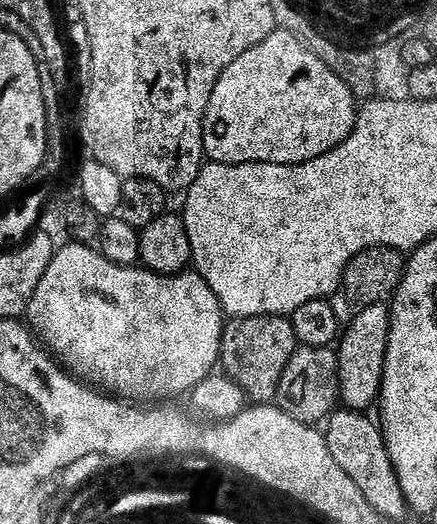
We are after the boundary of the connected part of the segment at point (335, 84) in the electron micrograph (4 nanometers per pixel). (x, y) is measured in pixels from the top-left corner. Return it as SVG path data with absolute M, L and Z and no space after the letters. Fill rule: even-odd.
M276 29L262 43L227 65L218 77L201 122L205 155L215 163L306 163L345 142L353 131L358 110L347 85L315 53L291 32Z

